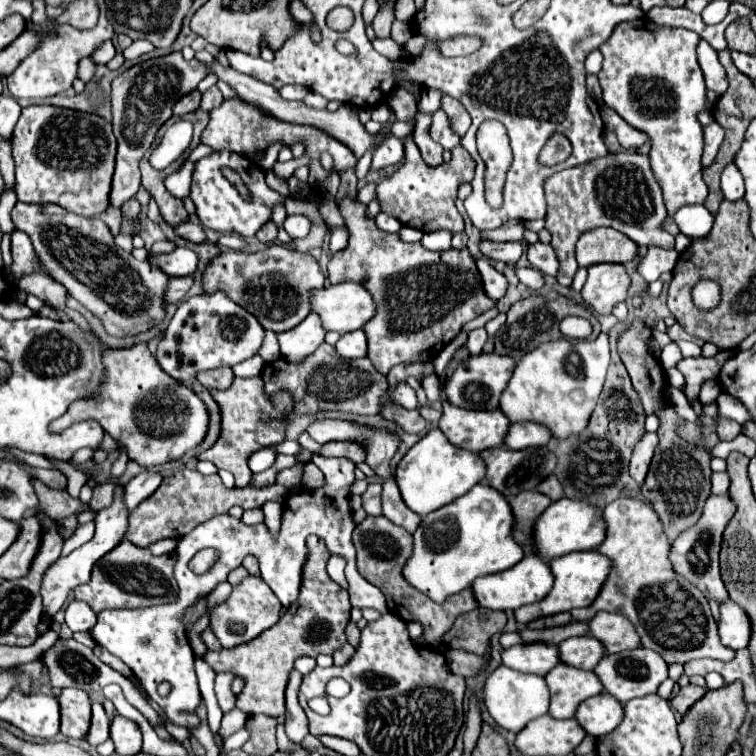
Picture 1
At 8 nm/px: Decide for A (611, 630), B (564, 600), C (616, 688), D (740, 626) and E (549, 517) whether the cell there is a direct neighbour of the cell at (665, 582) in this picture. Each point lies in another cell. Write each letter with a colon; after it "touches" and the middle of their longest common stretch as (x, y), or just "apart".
A: touches (626, 617)
B: touches (602, 584)
C: touches (657, 652)
D: touches (720, 639)
E: touches (606, 528)

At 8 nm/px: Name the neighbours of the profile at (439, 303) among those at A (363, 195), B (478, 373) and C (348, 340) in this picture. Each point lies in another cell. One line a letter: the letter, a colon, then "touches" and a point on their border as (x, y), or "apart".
A: touches (360, 201)
B: apart
C: touches (366, 341)

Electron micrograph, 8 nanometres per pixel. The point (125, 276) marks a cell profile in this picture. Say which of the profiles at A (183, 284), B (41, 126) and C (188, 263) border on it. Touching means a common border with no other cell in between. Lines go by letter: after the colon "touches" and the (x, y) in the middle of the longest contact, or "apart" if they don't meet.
A: touches (165, 291)
B: touches (59, 206)
C: touches (159, 268)

